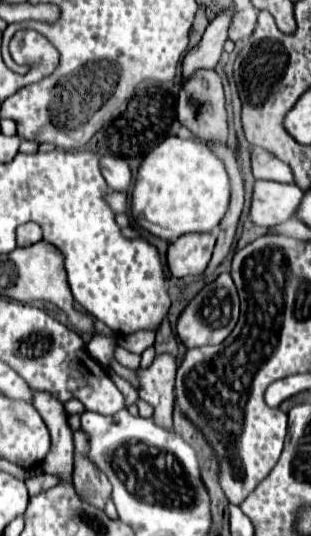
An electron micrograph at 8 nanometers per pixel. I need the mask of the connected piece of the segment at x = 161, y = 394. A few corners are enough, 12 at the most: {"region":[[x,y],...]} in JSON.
{"region":[[155,355],[139,367],[139,399],[155,407],[159,425],[173,425],[177,361]]}

